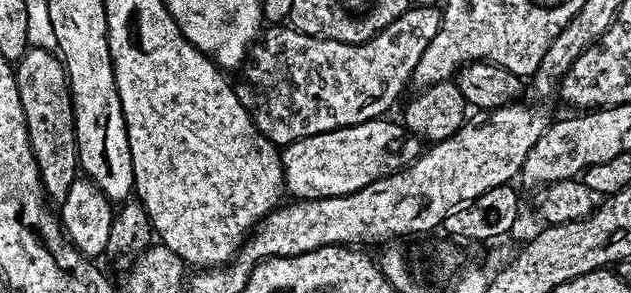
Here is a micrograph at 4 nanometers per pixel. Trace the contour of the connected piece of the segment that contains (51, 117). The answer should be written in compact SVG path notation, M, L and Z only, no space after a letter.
M27 49L26 54L16 66L20 100L24 104L26 113L26 127L30 129L30 143L40 168L42 186L46 190L47 199L55 203L62 203L64 196L68 196L68 188L72 188L75 178L79 177L78 145L74 131L74 104L70 100L70 83L66 80L66 67L61 57L53 50Z

